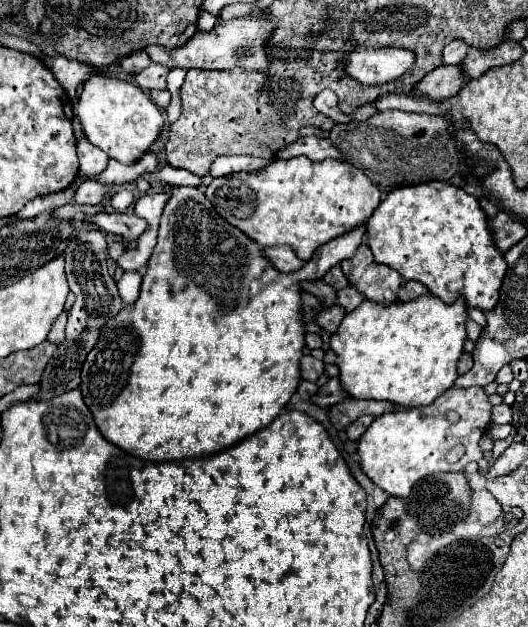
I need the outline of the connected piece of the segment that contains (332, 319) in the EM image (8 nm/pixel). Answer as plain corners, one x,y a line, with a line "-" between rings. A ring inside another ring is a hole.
330,306
330,308
326,308
326,310
322,310
322,312
318,314
316,324
332,334
332,332
338,330
338,326
340,326
340,322
342,322
344,316
346,316
346,312
344,312
340,306

